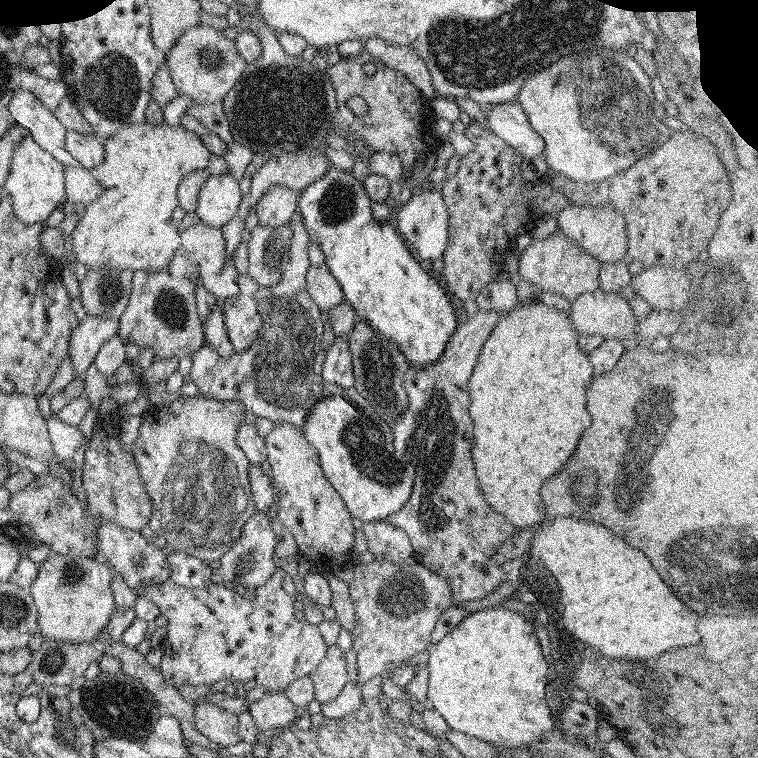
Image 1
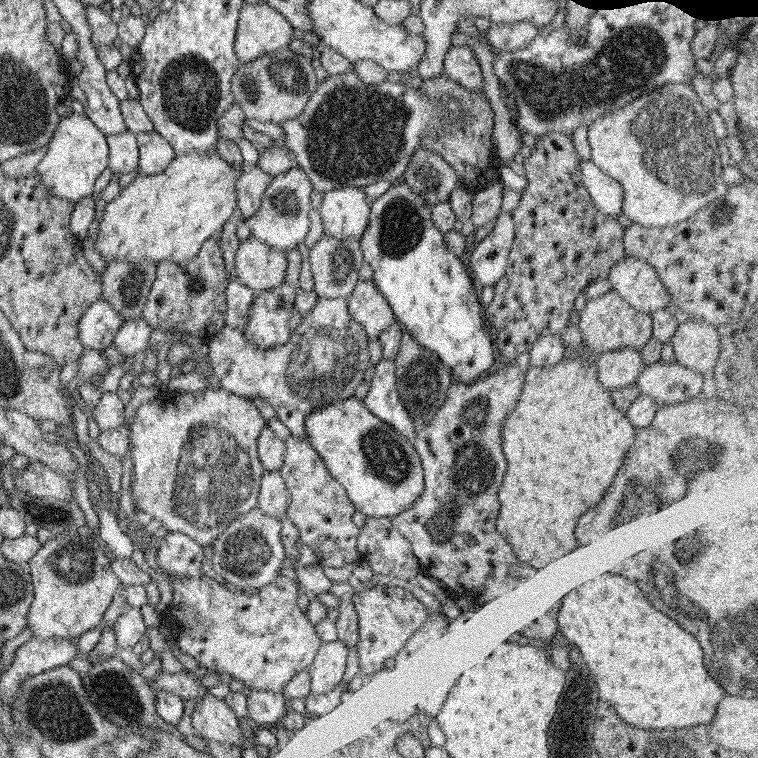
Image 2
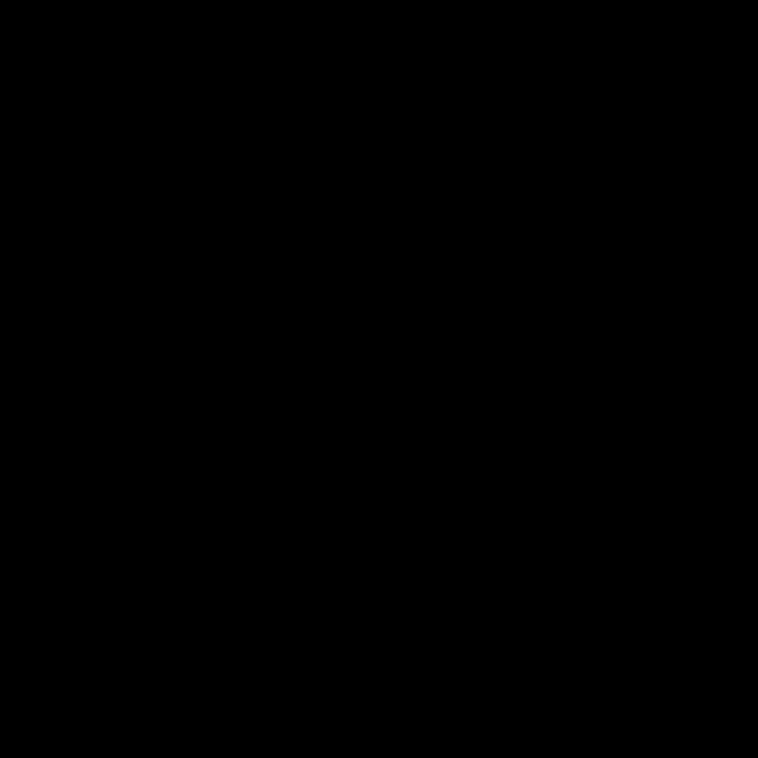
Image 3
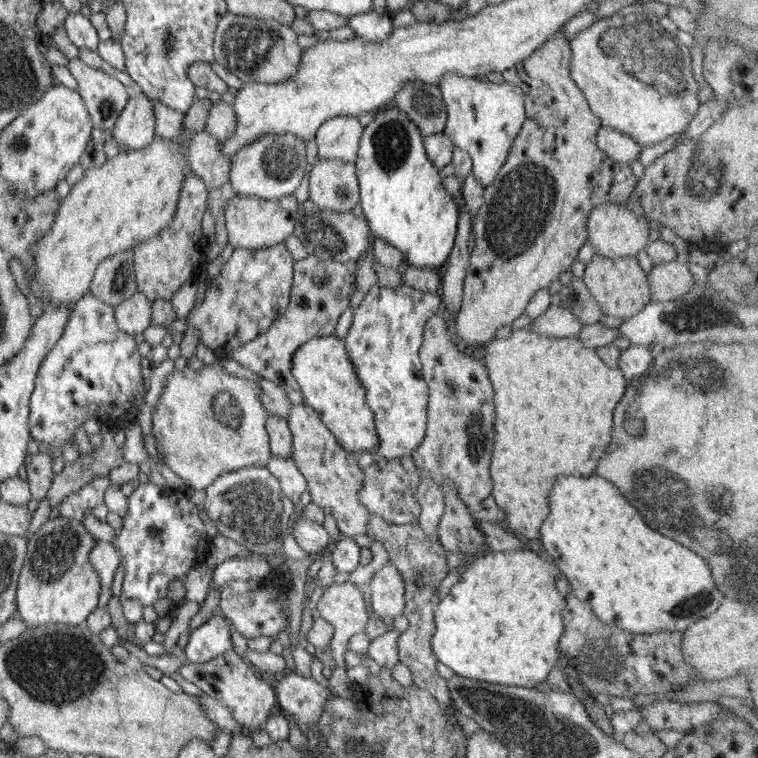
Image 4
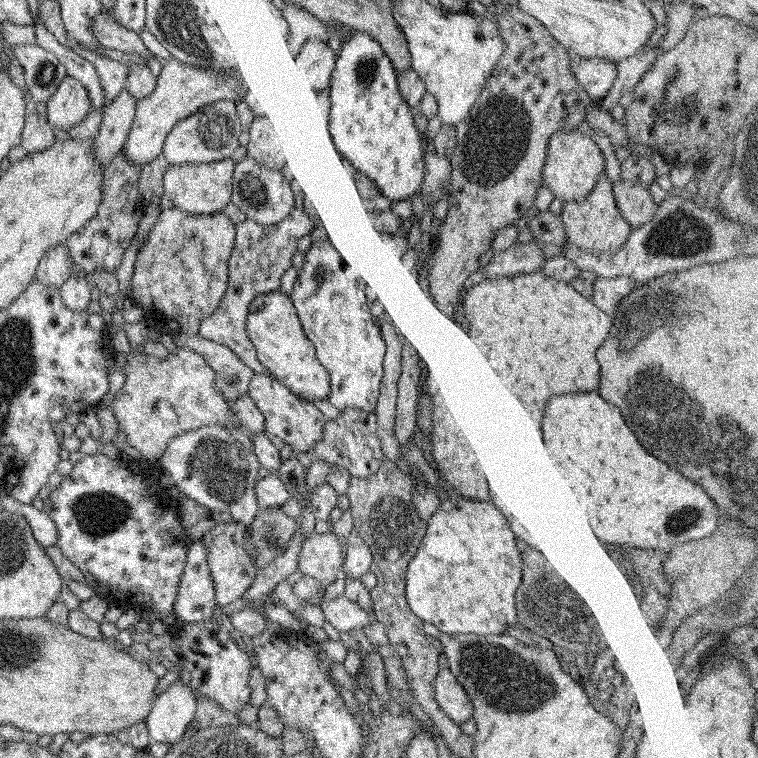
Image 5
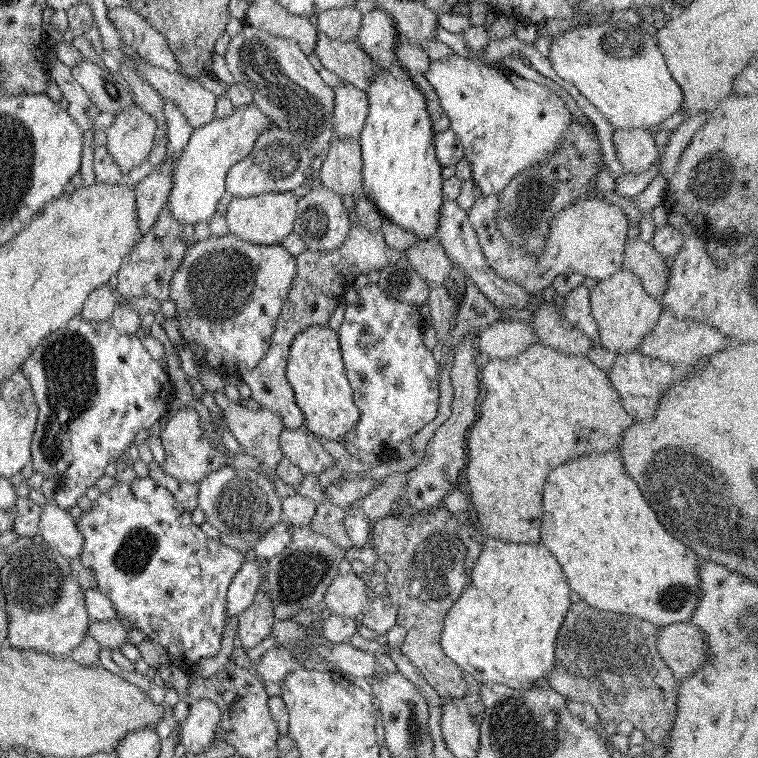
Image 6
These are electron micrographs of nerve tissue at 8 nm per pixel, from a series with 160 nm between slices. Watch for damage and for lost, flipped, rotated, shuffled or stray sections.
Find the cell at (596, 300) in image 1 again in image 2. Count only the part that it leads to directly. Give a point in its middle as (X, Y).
(616, 369)

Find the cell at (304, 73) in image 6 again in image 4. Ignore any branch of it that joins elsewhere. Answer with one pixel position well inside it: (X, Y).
(255, 50)

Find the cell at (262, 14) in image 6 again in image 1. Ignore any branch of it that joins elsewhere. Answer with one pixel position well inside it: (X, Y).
(172, 10)

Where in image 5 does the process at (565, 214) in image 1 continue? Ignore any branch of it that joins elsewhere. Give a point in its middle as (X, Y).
(572, 163)

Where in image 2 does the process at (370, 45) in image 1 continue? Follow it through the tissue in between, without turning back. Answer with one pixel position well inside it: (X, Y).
(459, 64)

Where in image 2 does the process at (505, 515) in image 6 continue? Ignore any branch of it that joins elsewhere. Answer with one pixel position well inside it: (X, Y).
(564, 440)

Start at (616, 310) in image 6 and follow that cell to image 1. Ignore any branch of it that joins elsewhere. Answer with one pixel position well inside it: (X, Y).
(553, 263)

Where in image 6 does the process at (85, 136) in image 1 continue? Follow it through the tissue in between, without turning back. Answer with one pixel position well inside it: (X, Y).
(129, 140)

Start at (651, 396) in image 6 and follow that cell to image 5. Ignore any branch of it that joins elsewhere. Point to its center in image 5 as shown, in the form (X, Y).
(608, 293)

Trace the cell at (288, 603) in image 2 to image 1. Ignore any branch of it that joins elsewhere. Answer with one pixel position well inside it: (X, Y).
(214, 635)

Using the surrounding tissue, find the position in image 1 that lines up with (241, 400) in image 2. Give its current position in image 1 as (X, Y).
(222, 412)

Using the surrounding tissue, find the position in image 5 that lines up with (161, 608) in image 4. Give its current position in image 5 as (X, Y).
(127, 579)

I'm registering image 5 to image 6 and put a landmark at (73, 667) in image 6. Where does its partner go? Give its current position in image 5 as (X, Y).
(41, 644)

